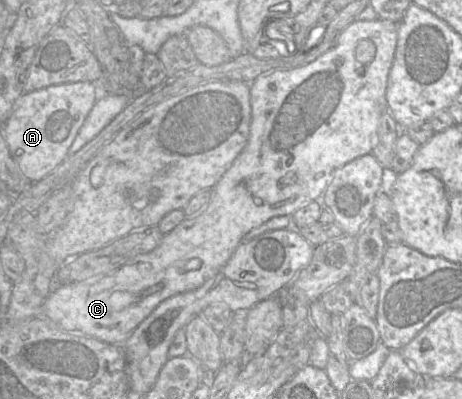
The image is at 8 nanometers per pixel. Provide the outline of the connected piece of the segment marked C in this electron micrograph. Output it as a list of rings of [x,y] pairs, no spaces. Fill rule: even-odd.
[[[383,19],[372,21],[356,20],[341,32],[332,49],[322,54],[313,62],[291,70],[277,70],[268,74],[263,74],[250,83],[251,124],[247,144],[234,160],[231,167],[212,188],[212,197],[207,208],[195,217],[186,217],[172,231],[164,234],[161,243],[153,251],[134,258],[116,271],[85,281],[55,285],[45,300],[40,315],[49,319],[65,331],[80,333],[108,344],[123,345],[130,334],[161,302],[174,295],[197,289],[207,280],[212,278],[229,261],[237,247],[242,243],[243,237],[248,232],[264,224],[271,218],[277,216],[291,216],[302,206],[315,201],[327,188],[333,173],[337,169],[358,157],[372,154],[380,118],[383,112],[388,109],[386,88],[389,72],[395,58],[397,41],[398,24]],[[361,40],[369,40],[376,47],[374,60],[366,65],[360,63],[355,57],[356,46]]]

